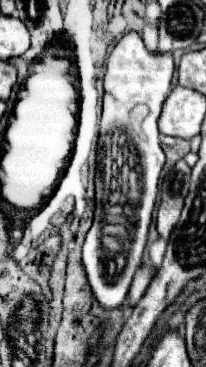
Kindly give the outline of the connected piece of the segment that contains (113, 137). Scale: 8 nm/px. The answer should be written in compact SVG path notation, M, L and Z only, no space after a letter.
M136 32L122 36L106 60L96 168L96 210L92 228L82 246L82 264L88 284L104 310L116 310L124 304L132 278L142 264L158 182L166 160L156 122L170 92L172 72L172 54L150 54Z

